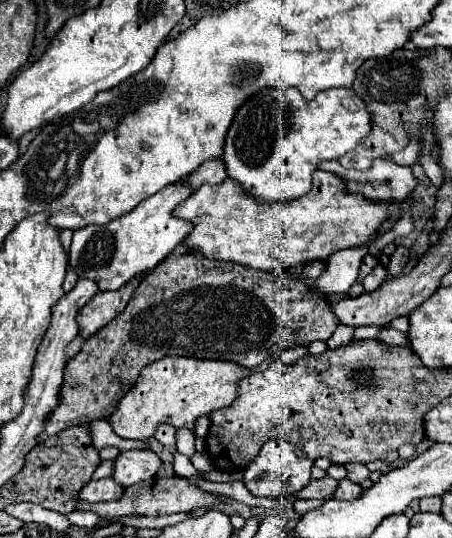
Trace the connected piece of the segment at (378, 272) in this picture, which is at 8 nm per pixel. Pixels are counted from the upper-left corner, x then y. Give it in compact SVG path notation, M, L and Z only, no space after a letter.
M376 263L374 269L372 269L372 273L364 279L364 289L366 289L366 291L374 291L374 289L378 289L378 287L386 281L386 277L388 277L388 273L386 273L384 265Z

